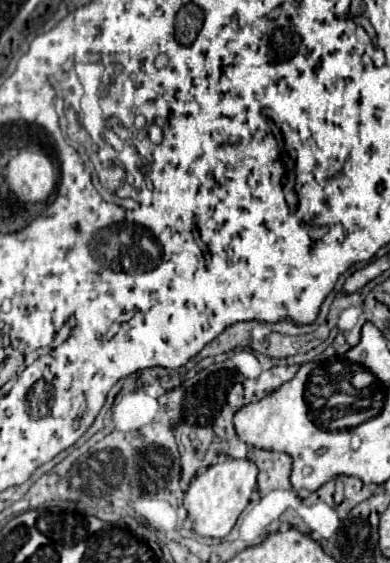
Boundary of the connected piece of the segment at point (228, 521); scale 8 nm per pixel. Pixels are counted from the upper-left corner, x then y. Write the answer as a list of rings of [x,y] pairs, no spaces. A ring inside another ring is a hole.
[[[228,460],[210,466],[204,474],[198,474],[184,494],[184,508],[194,522],[194,530],[206,538],[224,538],[234,528],[240,512],[248,506],[250,494],[256,488],[258,468],[250,460]]]

